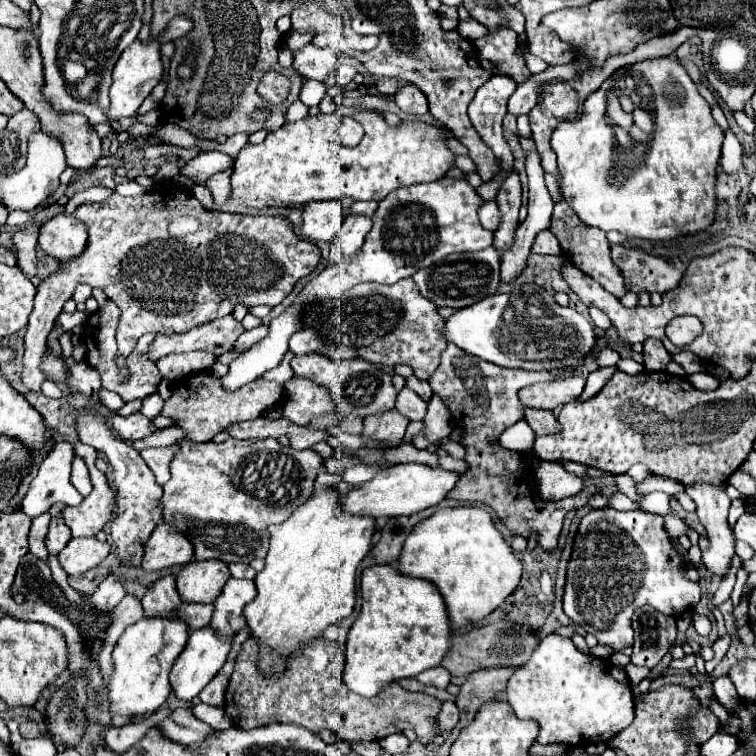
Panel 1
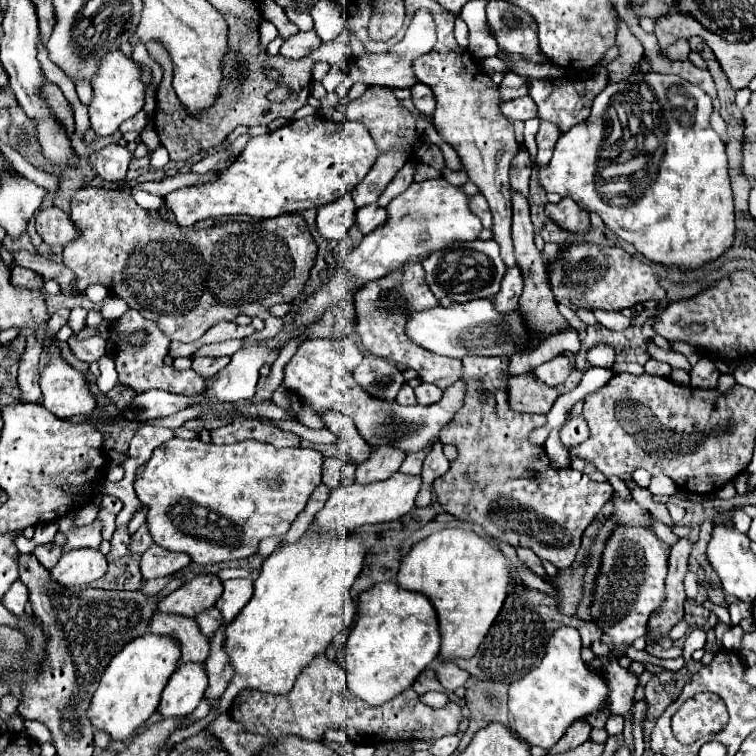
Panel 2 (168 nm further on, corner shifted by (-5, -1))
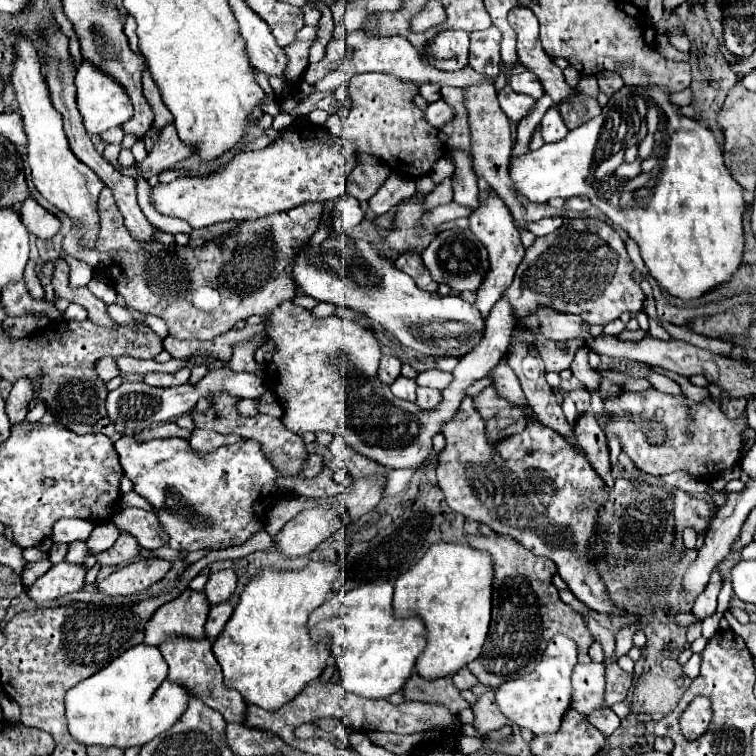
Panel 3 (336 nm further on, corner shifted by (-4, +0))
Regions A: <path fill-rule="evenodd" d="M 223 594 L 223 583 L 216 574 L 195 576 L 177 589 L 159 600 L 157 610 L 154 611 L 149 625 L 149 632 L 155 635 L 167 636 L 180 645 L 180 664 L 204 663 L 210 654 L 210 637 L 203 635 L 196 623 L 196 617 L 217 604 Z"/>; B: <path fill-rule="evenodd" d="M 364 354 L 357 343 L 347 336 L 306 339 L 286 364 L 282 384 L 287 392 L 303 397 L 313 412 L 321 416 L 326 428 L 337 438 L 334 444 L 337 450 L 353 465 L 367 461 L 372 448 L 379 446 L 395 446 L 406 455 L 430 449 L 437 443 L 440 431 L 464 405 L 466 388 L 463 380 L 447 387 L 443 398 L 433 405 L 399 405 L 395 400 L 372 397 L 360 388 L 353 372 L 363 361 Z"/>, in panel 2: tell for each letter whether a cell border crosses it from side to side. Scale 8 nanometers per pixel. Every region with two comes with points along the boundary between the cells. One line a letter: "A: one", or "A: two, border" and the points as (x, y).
A: two, border (157, 610), (176, 614), (195, 618)
B: two, border (319, 415), (325, 410), (330, 409), (345, 414), (350, 418), (360, 436), (372, 447)

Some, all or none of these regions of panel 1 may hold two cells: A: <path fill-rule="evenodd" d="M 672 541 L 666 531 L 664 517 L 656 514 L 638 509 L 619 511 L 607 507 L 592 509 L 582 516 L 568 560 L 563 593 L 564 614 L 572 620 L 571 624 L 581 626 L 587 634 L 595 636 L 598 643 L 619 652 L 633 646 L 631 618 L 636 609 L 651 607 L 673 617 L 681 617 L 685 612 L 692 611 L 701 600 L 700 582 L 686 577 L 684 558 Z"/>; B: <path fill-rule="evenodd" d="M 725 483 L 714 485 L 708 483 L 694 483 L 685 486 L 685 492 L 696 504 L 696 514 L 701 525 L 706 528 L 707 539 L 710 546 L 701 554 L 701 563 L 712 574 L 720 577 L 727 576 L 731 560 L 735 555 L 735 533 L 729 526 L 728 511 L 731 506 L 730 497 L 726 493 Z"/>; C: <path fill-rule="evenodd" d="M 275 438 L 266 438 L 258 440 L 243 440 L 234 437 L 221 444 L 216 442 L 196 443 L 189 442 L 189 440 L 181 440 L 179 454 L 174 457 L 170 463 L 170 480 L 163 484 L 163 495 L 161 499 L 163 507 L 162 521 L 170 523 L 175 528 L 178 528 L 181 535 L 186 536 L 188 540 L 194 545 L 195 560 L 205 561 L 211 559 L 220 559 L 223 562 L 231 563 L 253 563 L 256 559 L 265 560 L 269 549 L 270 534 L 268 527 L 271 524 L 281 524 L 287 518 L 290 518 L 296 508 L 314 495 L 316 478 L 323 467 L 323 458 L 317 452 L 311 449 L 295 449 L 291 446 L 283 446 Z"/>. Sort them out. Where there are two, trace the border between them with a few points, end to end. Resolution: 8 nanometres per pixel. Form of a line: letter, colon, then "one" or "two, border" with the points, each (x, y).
A: one
B: one
C: one

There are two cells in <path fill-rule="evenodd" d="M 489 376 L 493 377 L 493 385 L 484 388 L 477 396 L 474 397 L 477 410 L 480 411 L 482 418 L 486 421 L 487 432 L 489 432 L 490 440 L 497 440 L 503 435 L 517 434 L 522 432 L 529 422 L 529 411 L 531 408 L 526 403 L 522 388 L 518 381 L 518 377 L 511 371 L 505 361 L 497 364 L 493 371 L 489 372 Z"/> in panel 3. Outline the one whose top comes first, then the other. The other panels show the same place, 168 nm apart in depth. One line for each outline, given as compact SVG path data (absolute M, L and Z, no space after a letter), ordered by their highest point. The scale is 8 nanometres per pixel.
M504 360L502 363L497 364L493 371L489 372L489 376L493 377L493 385L500 397L505 397L506 400L512 403L527 405L518 377Z
M494 385L484 388L474 400L477 410L486 421L490 440L495 441L503 435L522 432L529 422L531 408L500 397Z

